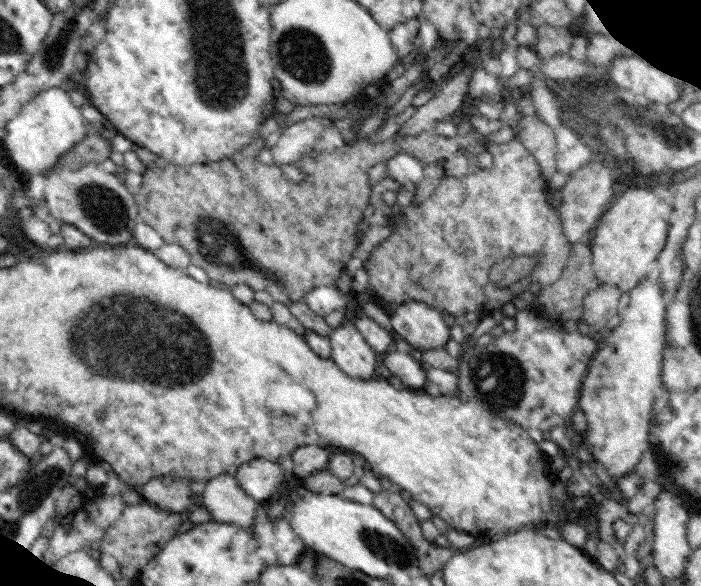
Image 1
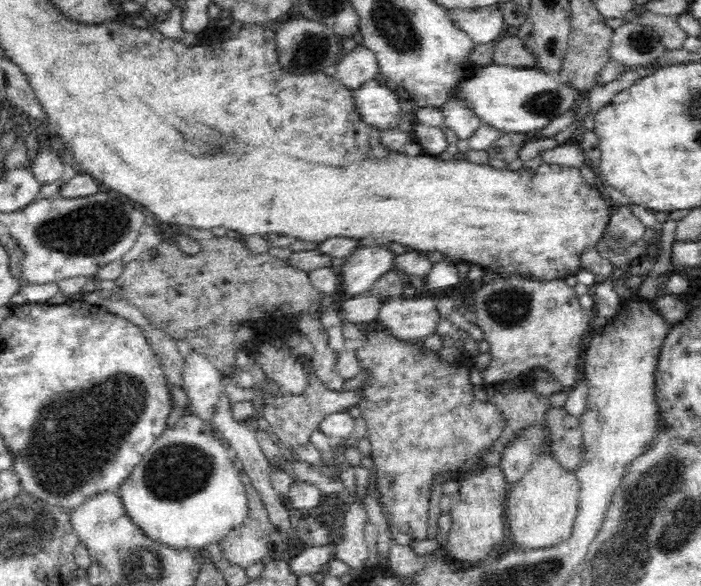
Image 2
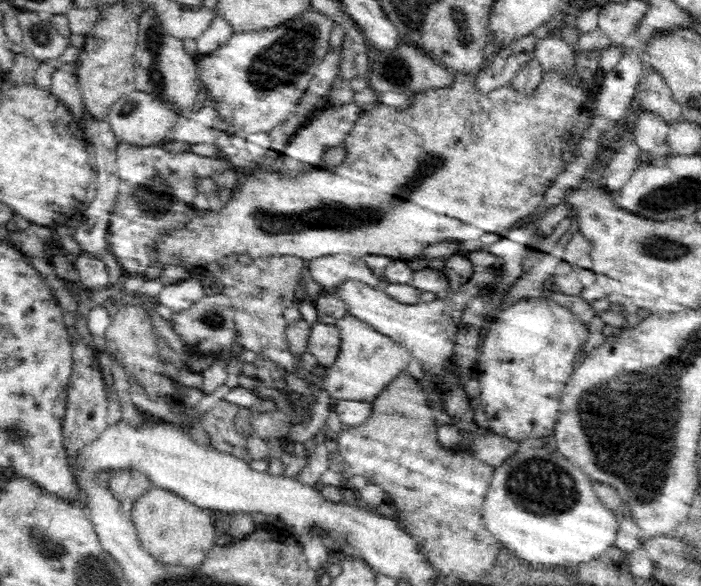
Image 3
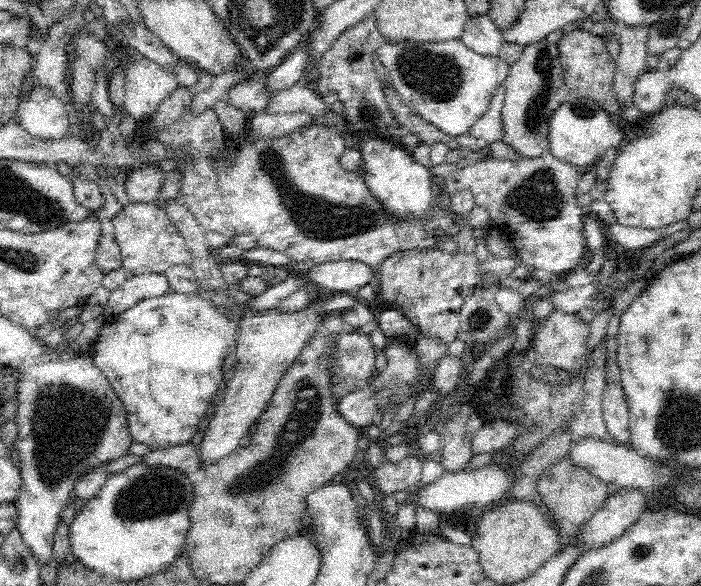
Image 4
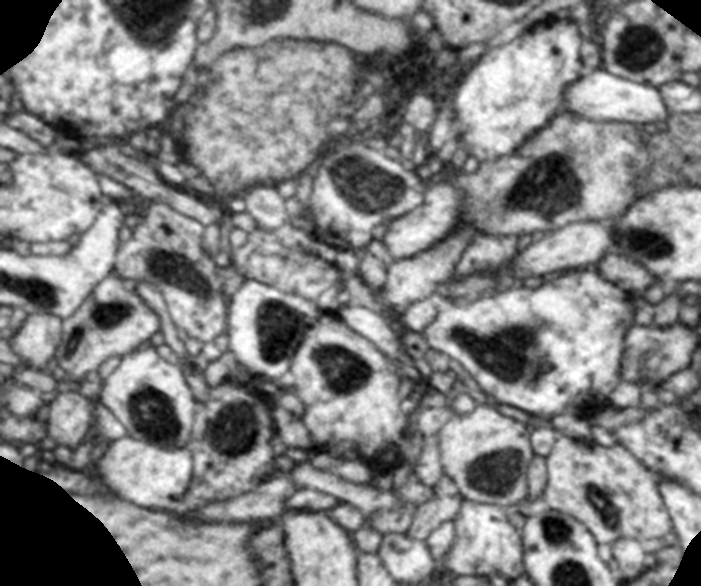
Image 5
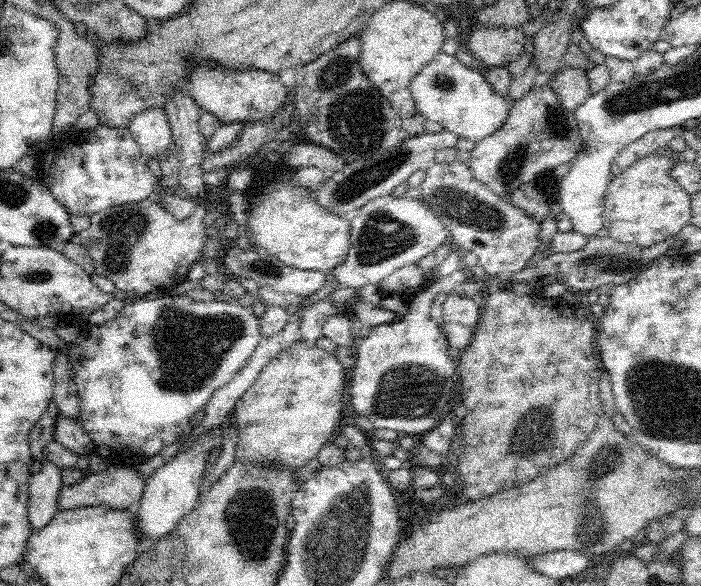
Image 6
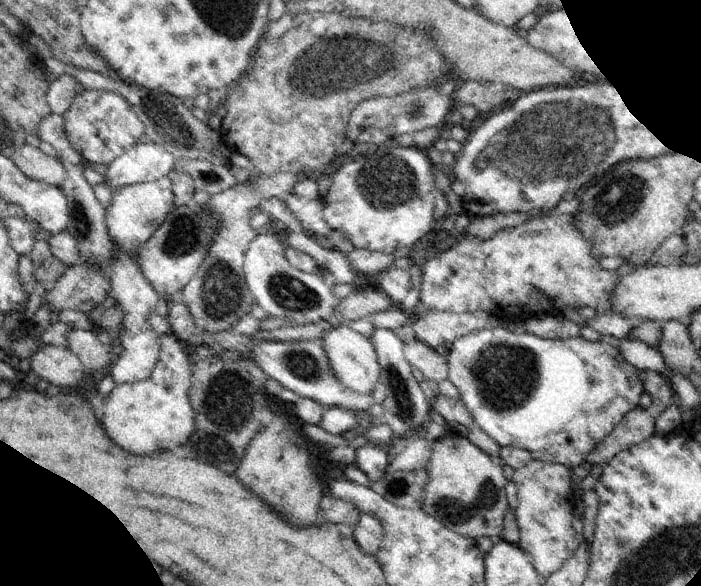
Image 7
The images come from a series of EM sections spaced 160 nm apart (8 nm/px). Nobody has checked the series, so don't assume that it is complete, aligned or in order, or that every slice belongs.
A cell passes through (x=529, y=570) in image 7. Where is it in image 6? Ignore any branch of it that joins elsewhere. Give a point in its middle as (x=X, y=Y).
(x=20, y=211)

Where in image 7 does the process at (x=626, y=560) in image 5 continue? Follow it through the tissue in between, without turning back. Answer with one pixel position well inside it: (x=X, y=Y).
(x=570, y=576)

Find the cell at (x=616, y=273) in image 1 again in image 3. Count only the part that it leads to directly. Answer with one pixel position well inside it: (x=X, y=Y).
(x=174, y=532)

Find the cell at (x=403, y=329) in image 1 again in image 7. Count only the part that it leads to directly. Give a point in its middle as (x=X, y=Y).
(x=540, y=266)

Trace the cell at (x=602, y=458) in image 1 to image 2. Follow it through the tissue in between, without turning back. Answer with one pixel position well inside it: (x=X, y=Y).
(x=621, y=360)

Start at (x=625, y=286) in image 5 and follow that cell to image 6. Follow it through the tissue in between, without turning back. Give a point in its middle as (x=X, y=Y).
(x=121, y=487)

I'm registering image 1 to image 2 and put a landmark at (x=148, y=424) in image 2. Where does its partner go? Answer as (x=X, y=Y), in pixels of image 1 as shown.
(x=253, y=72)

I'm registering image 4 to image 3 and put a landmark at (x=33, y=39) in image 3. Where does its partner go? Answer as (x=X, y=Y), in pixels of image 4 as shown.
(x=667, y=39)

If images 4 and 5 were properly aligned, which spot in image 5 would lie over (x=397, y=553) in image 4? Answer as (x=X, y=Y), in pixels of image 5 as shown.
(x=465, y=55)

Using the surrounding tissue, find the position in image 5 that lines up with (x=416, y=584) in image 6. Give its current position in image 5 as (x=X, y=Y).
(x=468, y=19)

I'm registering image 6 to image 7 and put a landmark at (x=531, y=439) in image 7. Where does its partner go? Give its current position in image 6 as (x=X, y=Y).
(x=122, y=334)

